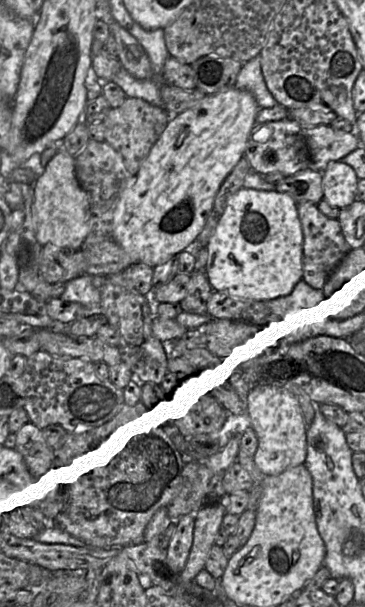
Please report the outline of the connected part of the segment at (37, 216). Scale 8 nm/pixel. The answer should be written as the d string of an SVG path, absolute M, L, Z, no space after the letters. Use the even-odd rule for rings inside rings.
M64 148L58 150L34 183L34 231L42 245L54 245L65 251L81 249L93 226L88 194L75 174L75 158Z

